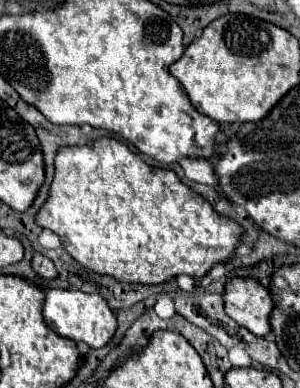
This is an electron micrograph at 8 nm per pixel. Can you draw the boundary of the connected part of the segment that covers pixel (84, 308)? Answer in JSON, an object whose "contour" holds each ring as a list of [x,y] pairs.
{"contour":[[[48,289],[46,303],[44,303],[44,319],[52,331],[62,337],[68,337],[76,343],[86,343],[92,349],[102,349],[110,343],[118,329],[118,321],[114,311],[108,307],[106,299],[94,293],[70,291],[70,289]]]}

